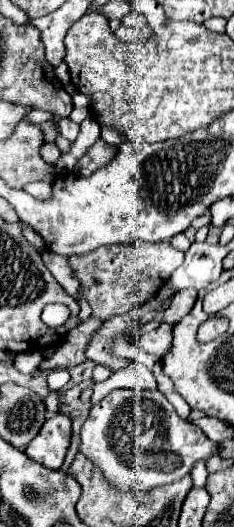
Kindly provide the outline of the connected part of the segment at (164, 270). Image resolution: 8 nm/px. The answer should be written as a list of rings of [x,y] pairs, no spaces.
[[[134,242],[134,244],[114,244],[100,246],[84,256],[70,256],[70,266],[74,268],[78,280],[82,282],[82,292],[86,302],[92,306],[92,314],[110,320],[112,316],[126,314],[134,306],[142,306],[158,288],[170,278],[170,274],[182,264],[184,254],[170,246],[170,242]]]

